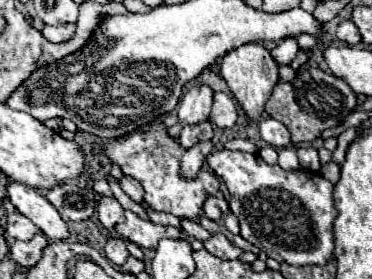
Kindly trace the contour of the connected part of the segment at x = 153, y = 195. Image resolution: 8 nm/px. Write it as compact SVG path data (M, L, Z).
M156 120L154 124L136 130L132 134L126 134L122 138L110 140L102 144L102 152L116 162L126 176L136 178L144 188L144 200L160 212L170 212L178 218L196 218L202 216L202 204L208 196L216 194L220 188L218 178L210 170L200 170L196 178L184 178L180 172L180 160L186 152L176 140L168 134L168 128L162 120Z

